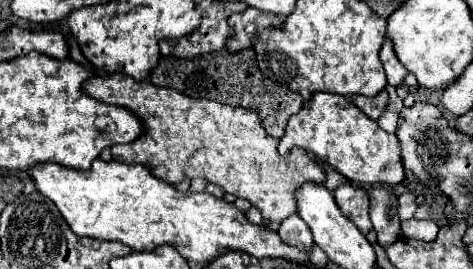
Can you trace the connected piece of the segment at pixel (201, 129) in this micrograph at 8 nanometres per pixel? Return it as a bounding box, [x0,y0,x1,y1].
[83,73,325,223]

